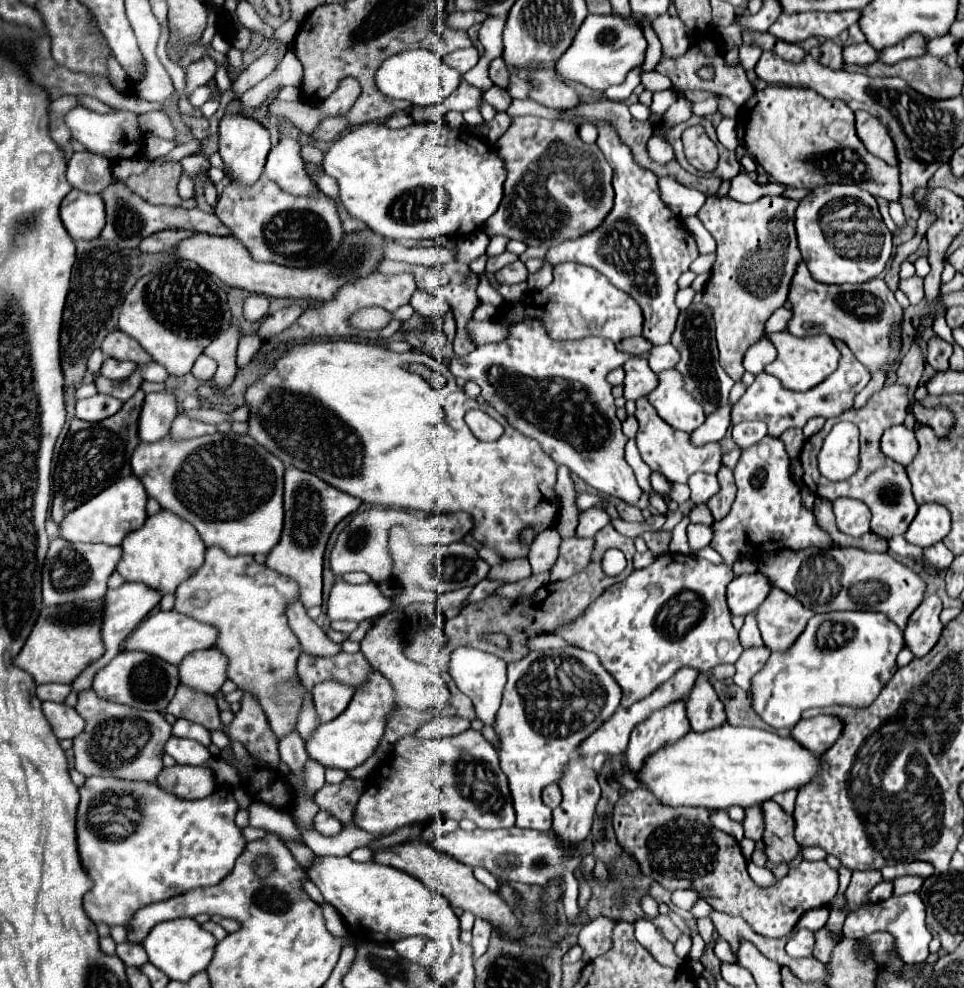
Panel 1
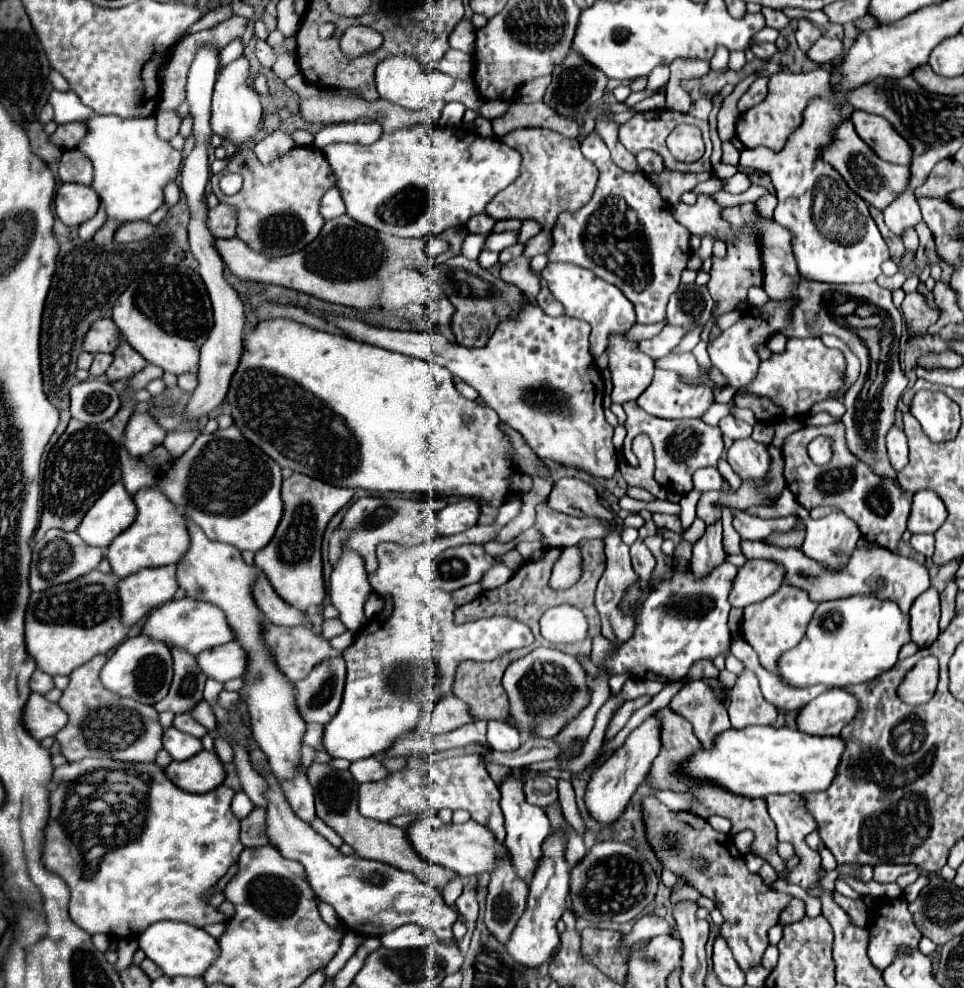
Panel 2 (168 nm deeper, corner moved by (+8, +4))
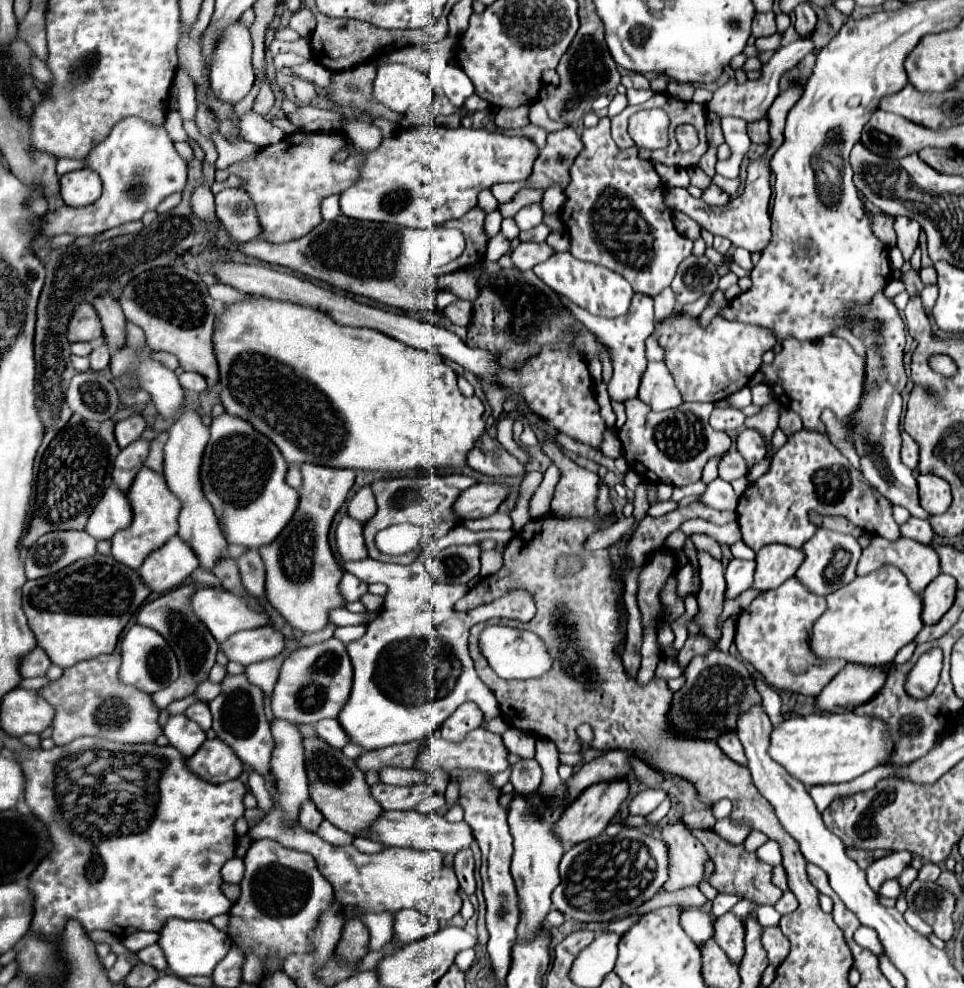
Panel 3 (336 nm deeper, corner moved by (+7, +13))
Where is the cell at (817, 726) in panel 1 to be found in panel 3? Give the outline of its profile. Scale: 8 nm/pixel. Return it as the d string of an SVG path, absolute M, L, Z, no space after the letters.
M845 666L837 678L833 678L823 690L821 694L815 698L815 708L823 710L823 712L831 712L831 714L841 714L841 712L853 712L857 706L869 702L869 698L873 698L873 694L877 694L877 690L881 690L881 686L885 684L885 670L861 670L861 666Z

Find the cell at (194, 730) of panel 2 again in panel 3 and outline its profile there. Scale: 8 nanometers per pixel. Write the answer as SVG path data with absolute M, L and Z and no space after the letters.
M195 702L193 706L189 706L185 710L185 716L193 722L197 722L201 726L201 730L209 730L211 728L211 714L209 714L209 706L205 702Z

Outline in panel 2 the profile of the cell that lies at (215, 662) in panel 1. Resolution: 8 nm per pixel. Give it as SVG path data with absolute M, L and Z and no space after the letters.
M230 641L226 645L202 651L198 655L198 665L200 669L218 681L228 681L234 677L242 677L244 671L248 669L248 659L246 651L240 647L240 643Z

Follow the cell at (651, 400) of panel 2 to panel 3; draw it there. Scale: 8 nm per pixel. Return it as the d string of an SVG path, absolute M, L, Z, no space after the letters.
M649 362L639 386L639 398L655 412L663 412L683 404L681 392L677 390L665 362Z

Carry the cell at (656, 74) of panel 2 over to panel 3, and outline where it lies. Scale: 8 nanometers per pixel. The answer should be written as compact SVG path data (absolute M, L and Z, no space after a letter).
M647 88L647 90L627 90L629 104L643 104L643 102L647 102L651 96L653 96L653 90L651 90L651 88Z

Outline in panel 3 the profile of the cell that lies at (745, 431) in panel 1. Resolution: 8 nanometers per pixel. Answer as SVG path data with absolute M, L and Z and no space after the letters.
M715 408L711 414L711 426L723 432L741 430L745 422L745 414L735 408Z

